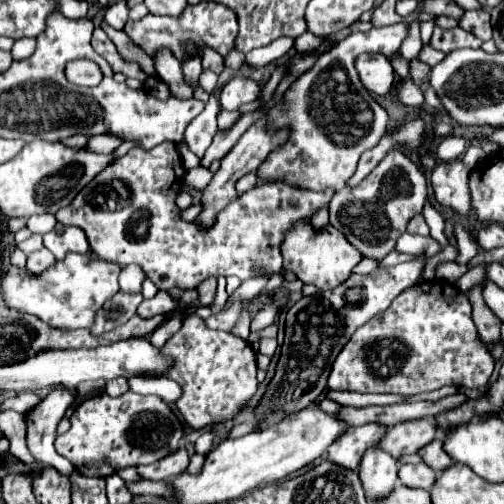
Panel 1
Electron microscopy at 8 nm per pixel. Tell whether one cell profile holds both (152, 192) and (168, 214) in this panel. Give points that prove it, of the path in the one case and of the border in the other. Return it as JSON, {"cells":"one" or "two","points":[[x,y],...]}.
{"cells":"one","points":[[161,204]]}

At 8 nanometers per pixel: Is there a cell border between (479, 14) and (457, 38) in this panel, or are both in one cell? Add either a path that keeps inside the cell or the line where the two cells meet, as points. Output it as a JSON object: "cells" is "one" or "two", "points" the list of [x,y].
{"cells":"two","points":[[459,26],[462,27],[465,31],[468,31],[469,33],[476,35],[479,39],[481,39],[481,41],[484,42]]}

